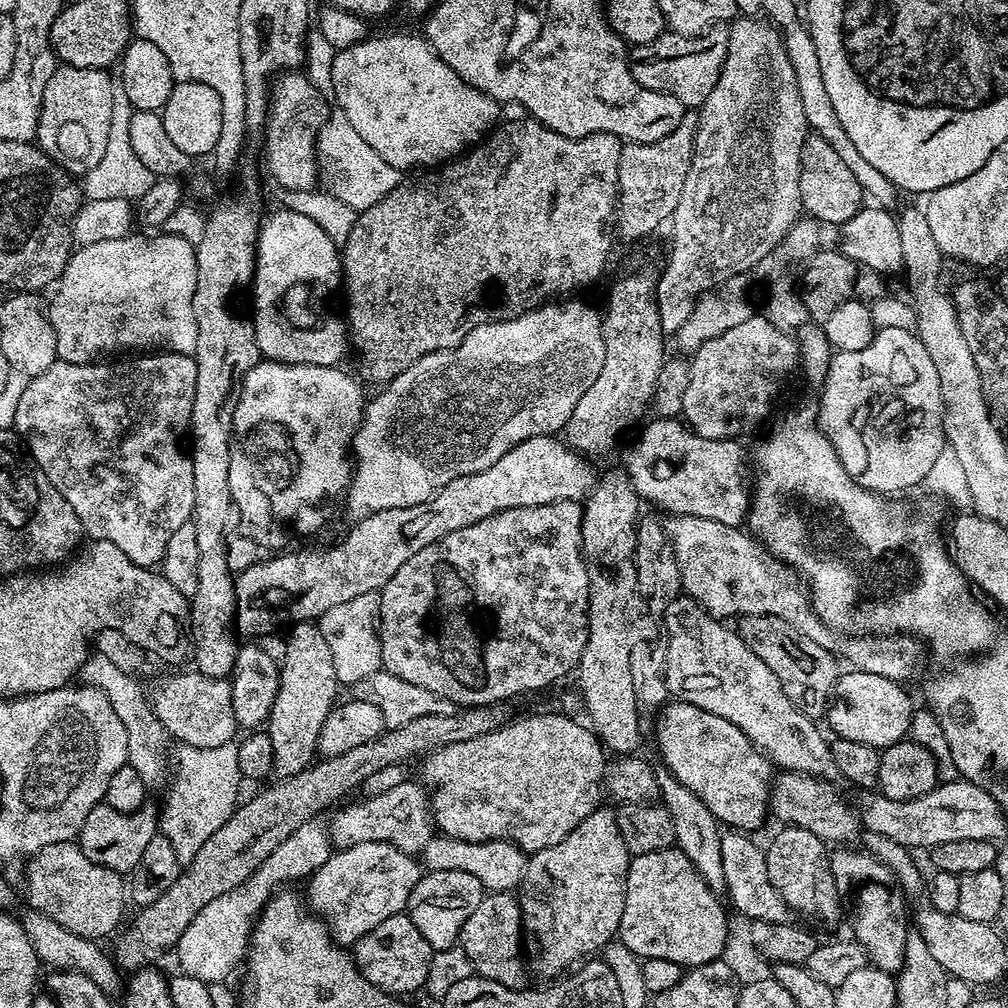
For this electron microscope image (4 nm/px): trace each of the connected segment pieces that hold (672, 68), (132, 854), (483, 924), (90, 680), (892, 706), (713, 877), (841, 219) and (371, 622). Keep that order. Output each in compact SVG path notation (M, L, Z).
M727 23L716 24L707 32L683 41L688 52L680 52L677 56L660 56L657 60L640 60L631 65L632 78L646 86L646 90L658 90L662 94L670 94L684 104L685 109L696 110L710 98L710 90L718 83L718 76L726 62L728 53Z
M101 802L86 814L86 822L82 822L82 830L78 837L81 850L98 866L106 866L121 874L131 874L138 866L138 858L142 858L142 850L150 843L150 838L158 834L158 812L154 807L145 806L137 812L119 812L109 804Z
M488 892L478 905L478 910L466 918L458 944L465 948L473 963L475 975L498 982L507 988L527 989L529 965L526 963L526 948L520 945L524 932L524 919L520 916L520 901L512 892Z
M97 652L89 655L78 676L79 679L83 679L81 681L85 685L102 690L110 699L110 706L113 706L114 712L126 728L129 759L133 761L144 784L154 788L166 772L166 748L168 744L170 745L170 737L161 720L156 716L156 712L153 711L145 688L143 690L133 673L118 669L110 659Z
M848 670L848 673L841 675L836 681L836 691L829 703L826 713L826 721L836 731L835 735L842 740L850 742L866 742L866 746L874 746L878 749L889 748L909 735L912 727L912 714L914 705L908 697L908 692L903 683L890 678L882 678L882 674L870 674L869 672L857 672Z
M657 771L656 781L660 786L659 797L662 799L664 807L668 809L670 818L674 818L675 847L690 858L690 862L702 874L712 892L727 893L726 866L722 864L722 842L720 841L722 825L720 821L706 806L706 802L702 802L702 798L698 798L698 794L694 794L684 786L672 772Z
M809 134L802 148L802 174L800 175L802 209L811 219L821 225L844 225L858 214L866 197L858 178L850 171L838 153L826 142L826 138Z
M379 592L350 598L350 602L342 602L342 606L334 606L334 610L326 610L326 614L320 617L318 626L325 635L327 645L330 646L334 670L337 671L337 678L341 685L355 686L370 674L381 671L379 619Z

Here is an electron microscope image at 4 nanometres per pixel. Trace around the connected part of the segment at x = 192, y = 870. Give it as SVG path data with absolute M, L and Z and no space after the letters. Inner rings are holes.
M495 705L468 706L463 710L457 710L454 714L426 714L423 718L413 718L412 721L406 722L406 726L385 727L384 731L378 734L378 738L374 738L370 742L361 742L359 746L346 750L346 754L317 759L312 762L317 762L317 764L309 763L307 766L285 775L288 776L285 780L264 786L269 786L269 788L262 789L257 796L250 797L248 801L245 799L237 807L233 816L224 825L219 826L218 830L210 835L210 838L206 839L191 863L181 871L180 877L174 882L174 886L170 886L170 890L166 890L166 894L162 894L162 898L158 898L158 902L143 905L137 911L140 913L133 918L132 925L128 929L125 927L115 937L117 940L114 959L117 968L131 974L140 968L146 968L160 962L156 960L162 959L167 952L169 955L175 949L176 943L182 938L182 934L186 934L186 926L190 926L190 922L194 922L194 914L198 914L198 910L202 910L202 906L206 906L206 902L214 902L214 898L218 898L218 894L226 894L230 890L234 890L234 886L242 886L242 882L246 882L246 878L250 878L254 874L254 870L258 870L258 866L262 866L262 862L266 862L266 858L270 858L270 854L274 854L274 850L278 850L278 846L282 846L282 842L286 842L286 838L290 838L290 834L294 834L294 830L298 830L298 826L302 826L302 822L317 819L321 814L324 814L320 812L326 811L327 808L336 803L339 805L341 803L339 800L343 796L348 795L359 784L366 783L371 776L376 776L379 772L380 775L387 773L390 766L395 764L407 765L408 760L414 759L415 756L421 757L423 754L432 752L435 748L450 746L454 742L470 742L470 738L482 738L482 734L497 732L510 720L510 715L508 716L508 712L504 708L507 707Z

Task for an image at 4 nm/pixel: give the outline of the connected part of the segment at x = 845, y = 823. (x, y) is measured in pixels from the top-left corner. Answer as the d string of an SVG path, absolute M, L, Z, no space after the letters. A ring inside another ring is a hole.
M781 771L772 781L770 812L773 817L784 820L785 825L810 830L819 840L852 842L862 832L860 813L848 805L848 800L831 784L831 779L811 776L809 772Z

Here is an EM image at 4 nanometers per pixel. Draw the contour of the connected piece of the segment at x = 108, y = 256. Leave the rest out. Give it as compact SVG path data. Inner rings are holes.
M129 234L127 236L123 236L122 238L110 238L106 242L94 242L93 244L85 244L83 246L77 247L75 251L73 251L72 255L68 258L68 264L64 267L64 273L60 275L60 279L58 283L55 285L54 291L56 291L56 297L53 300L50 300L50 307L47 309L48 320L52 324L52 329L54 330L54 334L56 335L56 354L57 357L61 360L65 360L66 362L70 362L71 364L91 364L93 362L99 361L101 358L108 358L111 352L120 352L116 354L124 354L127 348L140 348L136 350L167 350L170 352L177 352L178 354L182 354L183 356L192 356L196 351L196 347L198 346L198 322L194 322L194 286L196 285L196 250L193 244L193 241L190 239L187 240L184 236L160 236L164 234L156 234L156 236L151 240L151 235L148 234L140 234L144 236L136 236L137 234Z

